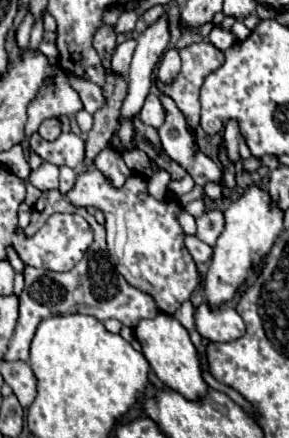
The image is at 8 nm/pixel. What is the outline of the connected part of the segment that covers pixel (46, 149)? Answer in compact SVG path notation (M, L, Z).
M33 133L27 141L29 141L29 147L35 153L39 153L43 161L51 161L55 165L67 165L67 167L71 167L77 174L84 173L89 169L84 165L85 139L79 137L79 135L75 135L75 133L61 133L57 137L57 141L45 141L45 139L39 137L39 133Z

